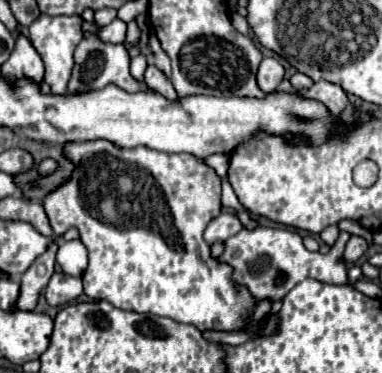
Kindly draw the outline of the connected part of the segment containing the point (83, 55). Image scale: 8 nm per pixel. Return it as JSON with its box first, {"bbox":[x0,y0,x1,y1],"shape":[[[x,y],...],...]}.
{"bbox":[67,34,155,94],"shape":[[[91,34],[89,38],[83,38],[75,50],[75,68],[73,68],[73,76],[71,76],[67,92],[79,94],[79,90],[83,90],[83,94],[85,94],[87,90],[103,90],[103,86],[109,86],[109,84],[115,84],[127,92],[135,92],[135,90],[155,92],[147,86],[145,80],[137,80],[131,76],[129,54],[123,44],[105,44],[95,34]]]}

